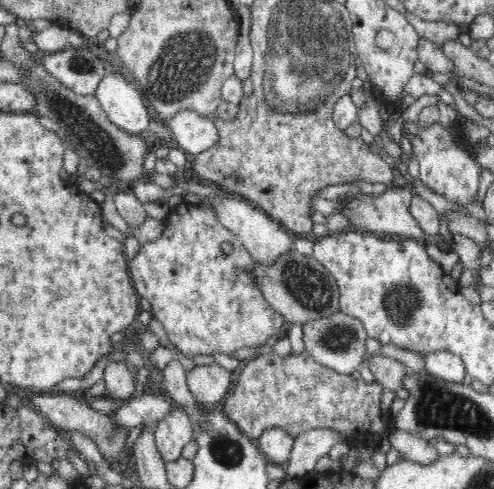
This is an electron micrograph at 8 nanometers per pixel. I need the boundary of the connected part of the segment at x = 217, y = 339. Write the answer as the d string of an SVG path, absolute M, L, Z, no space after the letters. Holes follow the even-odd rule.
M182 202L176 208L170 210L165 218L168 219L163 221L165 228L162 236L154 240L154 242L142 244L138 255L133 260L128 261L127 266L134 289L137 291L140 299L144 298L152 305L152 316L156 320L160 320L167 333L168 340L178 349L178 352L182 352L184 355L190 357L193 355L213 355L216 352L235 356L238 350L261 346L266 343L268 338L284 330L282 314L266 302L264 295L260 293L260 287L256 284L256 280L252 279L253 264L255 261L250 258L250 254L241 246L238 238L224 226L220 225L220 221L217 220L215 212L211 212L211 208ZM238 267L248 269L248 272L238 273Z

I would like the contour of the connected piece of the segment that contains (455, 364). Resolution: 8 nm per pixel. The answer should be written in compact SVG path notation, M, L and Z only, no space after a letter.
M450 351L430 352L424 357L425 368L434 378L464 384L468 382L463 361Z

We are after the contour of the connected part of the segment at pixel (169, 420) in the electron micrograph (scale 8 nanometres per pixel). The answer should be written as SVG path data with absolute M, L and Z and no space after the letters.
M180 407L172 408L154 427L154 440L164 462L181 457L182 448L192 440L192 423Z

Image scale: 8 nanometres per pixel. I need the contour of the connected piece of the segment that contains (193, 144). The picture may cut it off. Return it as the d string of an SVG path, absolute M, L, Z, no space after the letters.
M194 109L179 110L163 123L170 129L172 144L184 152L205 151L217 140L217 128L212 124L212 116Z

